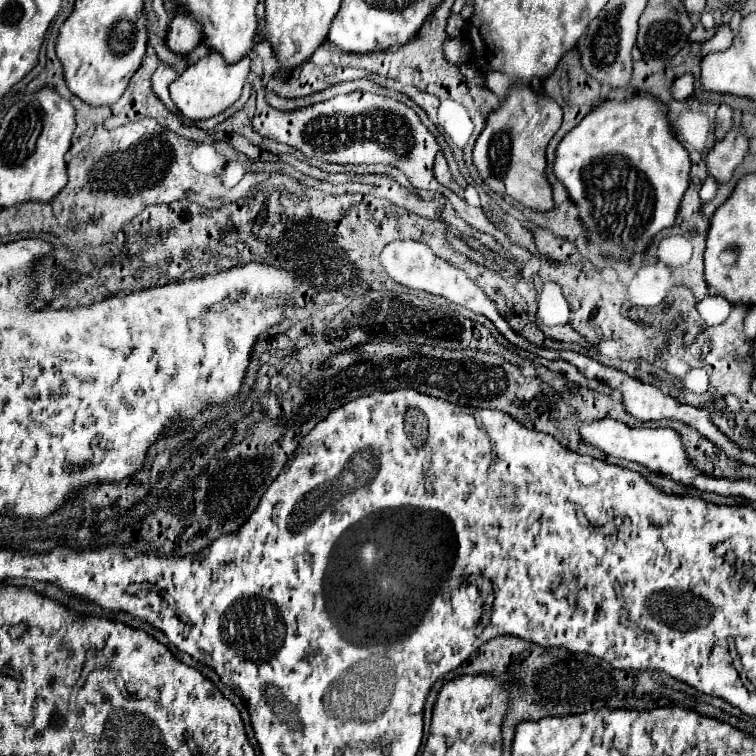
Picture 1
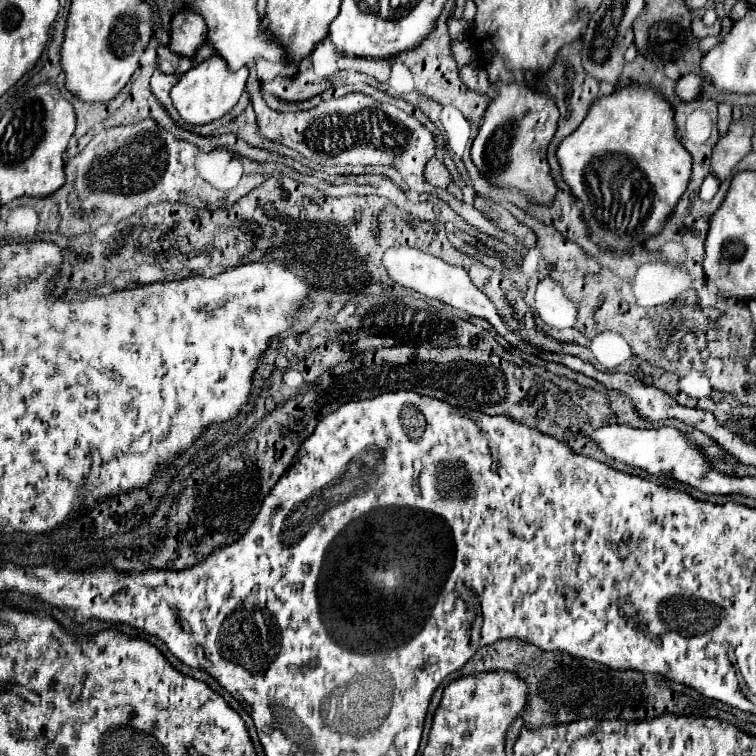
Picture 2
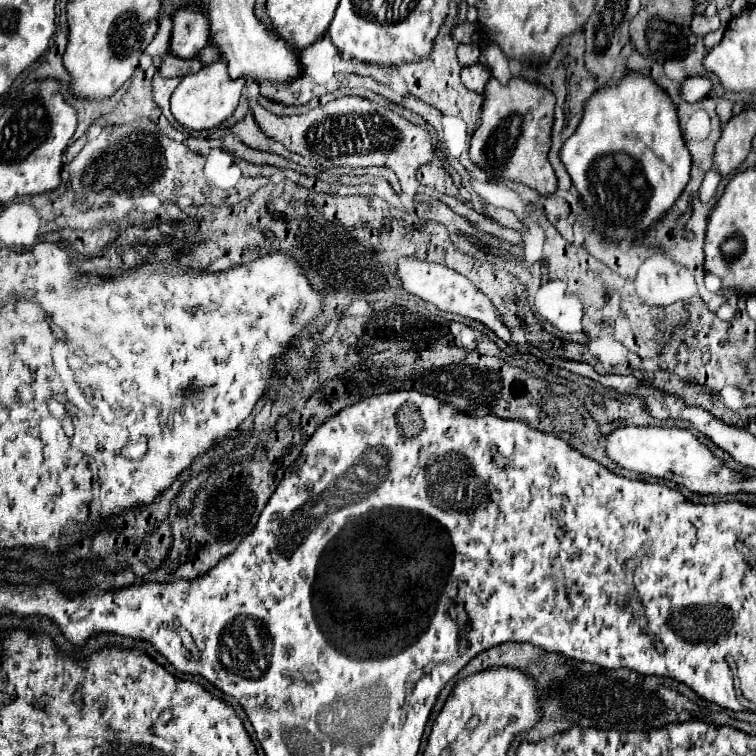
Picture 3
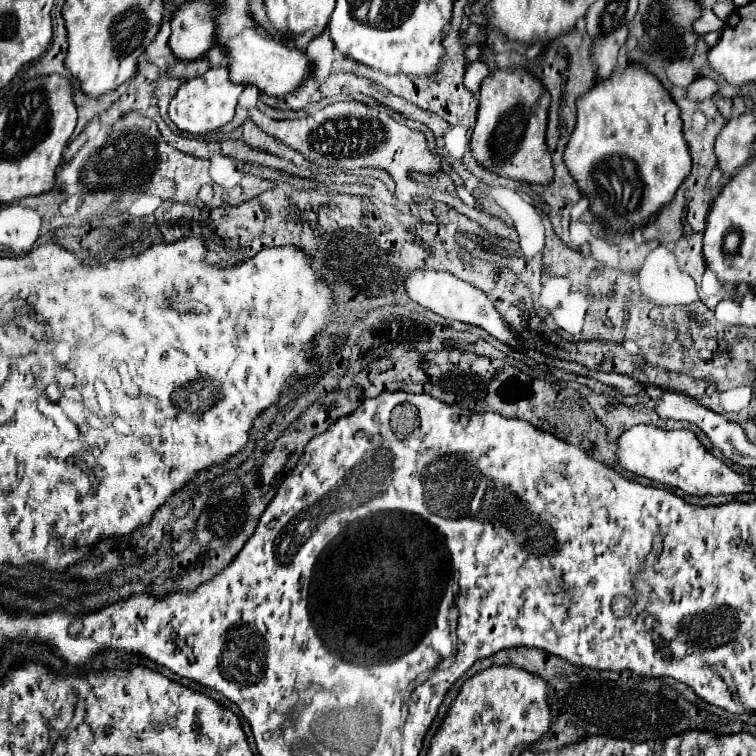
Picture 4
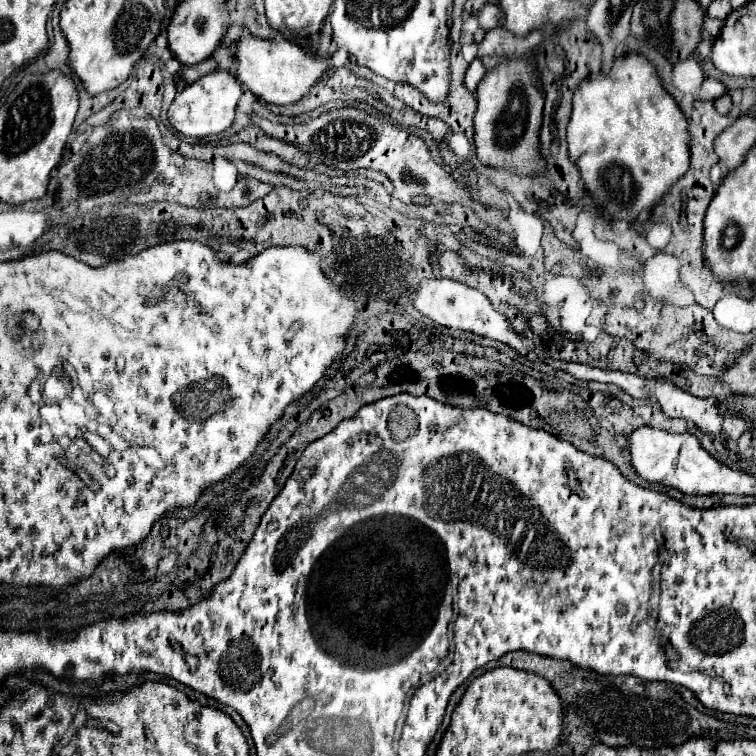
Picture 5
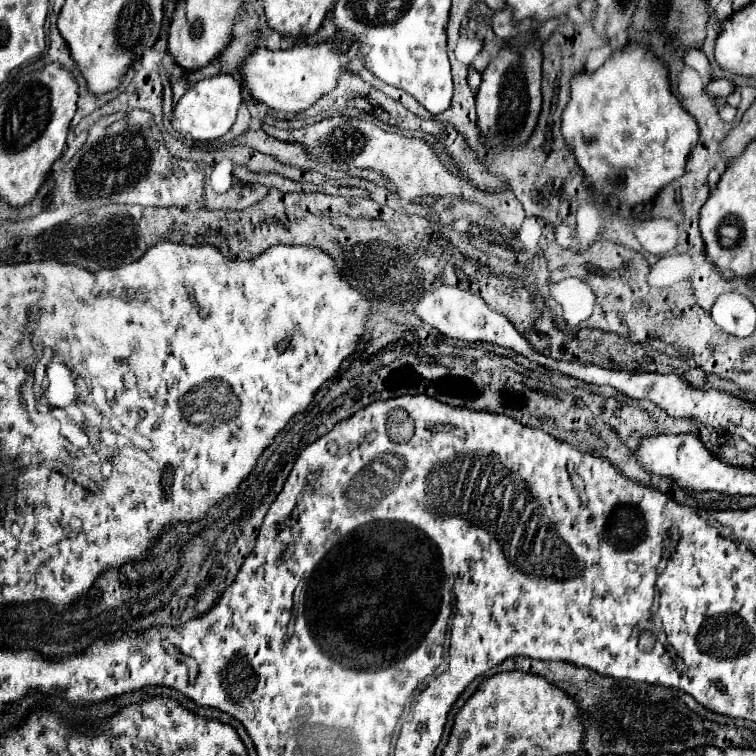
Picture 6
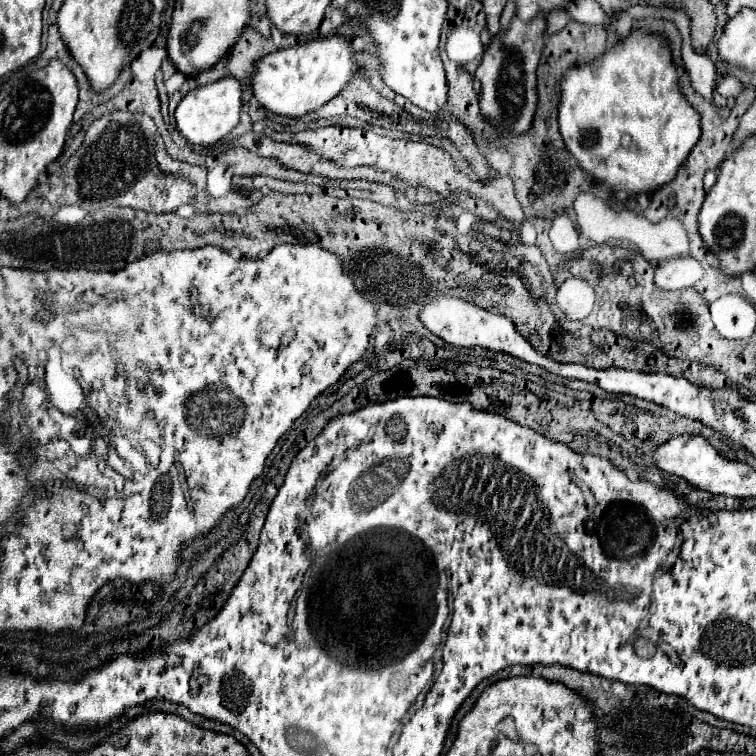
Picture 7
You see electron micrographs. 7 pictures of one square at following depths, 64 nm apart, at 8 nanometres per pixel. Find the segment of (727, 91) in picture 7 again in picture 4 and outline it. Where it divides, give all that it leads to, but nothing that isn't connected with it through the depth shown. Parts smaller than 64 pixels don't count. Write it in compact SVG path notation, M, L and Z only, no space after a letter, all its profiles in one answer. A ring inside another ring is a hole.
M696 78L696 80L688 86L686 96L688 96L688 100L692 100L692 102L700 102L700 100L712 98L716 92L718 92L718 84L716 84L712 78Z

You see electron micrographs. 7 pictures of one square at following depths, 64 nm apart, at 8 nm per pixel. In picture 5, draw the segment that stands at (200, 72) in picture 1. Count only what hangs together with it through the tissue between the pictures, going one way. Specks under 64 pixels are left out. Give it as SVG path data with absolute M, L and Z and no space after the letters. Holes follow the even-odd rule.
M214 70L202 76L200 80L186 84L184 90L176 94L174 102L168 108L168 120L184 136L190 138L212 136L230 128L240 96L242 96L242 86L232 74L228 70Z

